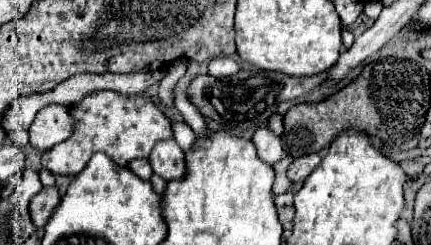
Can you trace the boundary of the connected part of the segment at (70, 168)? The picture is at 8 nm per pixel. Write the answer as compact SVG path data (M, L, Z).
M110 90L94 92L86 96L82 102L74 104L70 112L76 118L74 134L62 144L56 144L54 148L44 152L42 156L44 170L50 170L52 174L76 176L86 168L86 162L96 152L104 152L118 166L128 166L132 160L148 158L158 140L174 138L172 120L144 94L120 96L118 92L110 92Z

